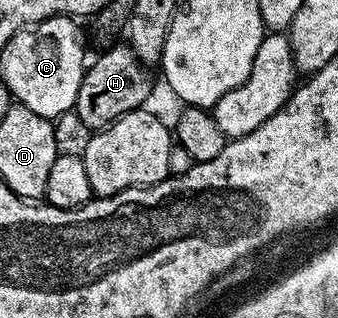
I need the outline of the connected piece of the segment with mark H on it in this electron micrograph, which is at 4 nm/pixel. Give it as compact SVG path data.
M129 45L114 46L87 65L82 76L80 92L76 96L73 113L87 126L87 131L97 132L111 126L120 116L139 109L150 94L150 78L147 67L130 51Z

